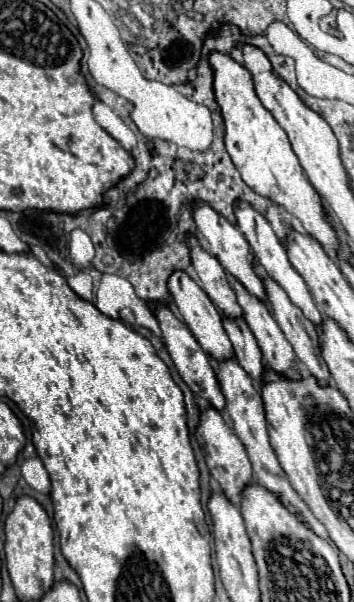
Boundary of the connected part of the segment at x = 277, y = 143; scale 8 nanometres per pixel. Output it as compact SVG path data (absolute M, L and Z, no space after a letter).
M212 50L208 60L214 74L214 96L222 110L224 128L226 128L224 144L234 166L242 174L242 180L254 192L270 198L276 204L282 204L290 214L294 214L302 222L304 230L310 236L314 236L332 258L336 258L338 242L330 224L324 222L322 198L304 176L304 170L288 142L286 132L258 100L254 84L250 80L250 72L236 60L232 60L228 54L222 54L218 50Z

